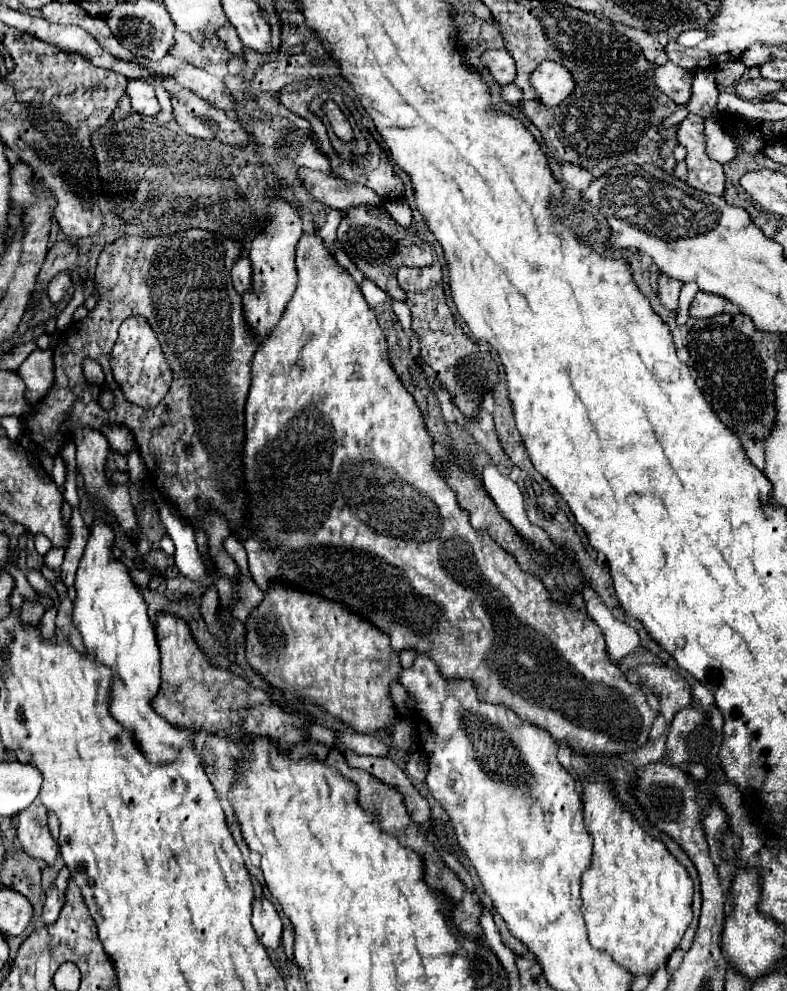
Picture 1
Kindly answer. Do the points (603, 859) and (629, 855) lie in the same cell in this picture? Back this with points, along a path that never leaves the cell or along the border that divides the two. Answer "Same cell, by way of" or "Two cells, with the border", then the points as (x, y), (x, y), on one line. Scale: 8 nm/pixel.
Same cell, by way of (616, 844), (624, 839)

